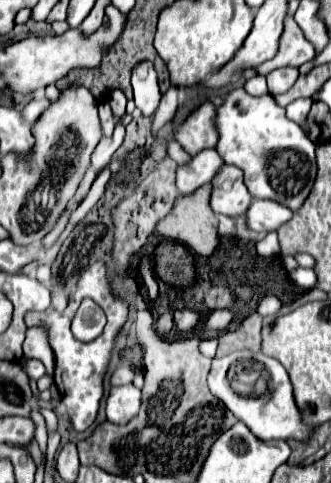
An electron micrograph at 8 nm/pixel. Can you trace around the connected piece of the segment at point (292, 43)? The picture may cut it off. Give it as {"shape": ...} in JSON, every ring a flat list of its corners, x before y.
{"shape":[[287,16,285,26,283,26,283,34,281,34,281,40,279,40,277,54,271,60,255,66,255,72,267,76,275,68,283,68,283,66,299,68,301,64,309,62,313,56,315,56,315,50,311,48,311,44,307,44,301,28,293,20,293,16]]}

